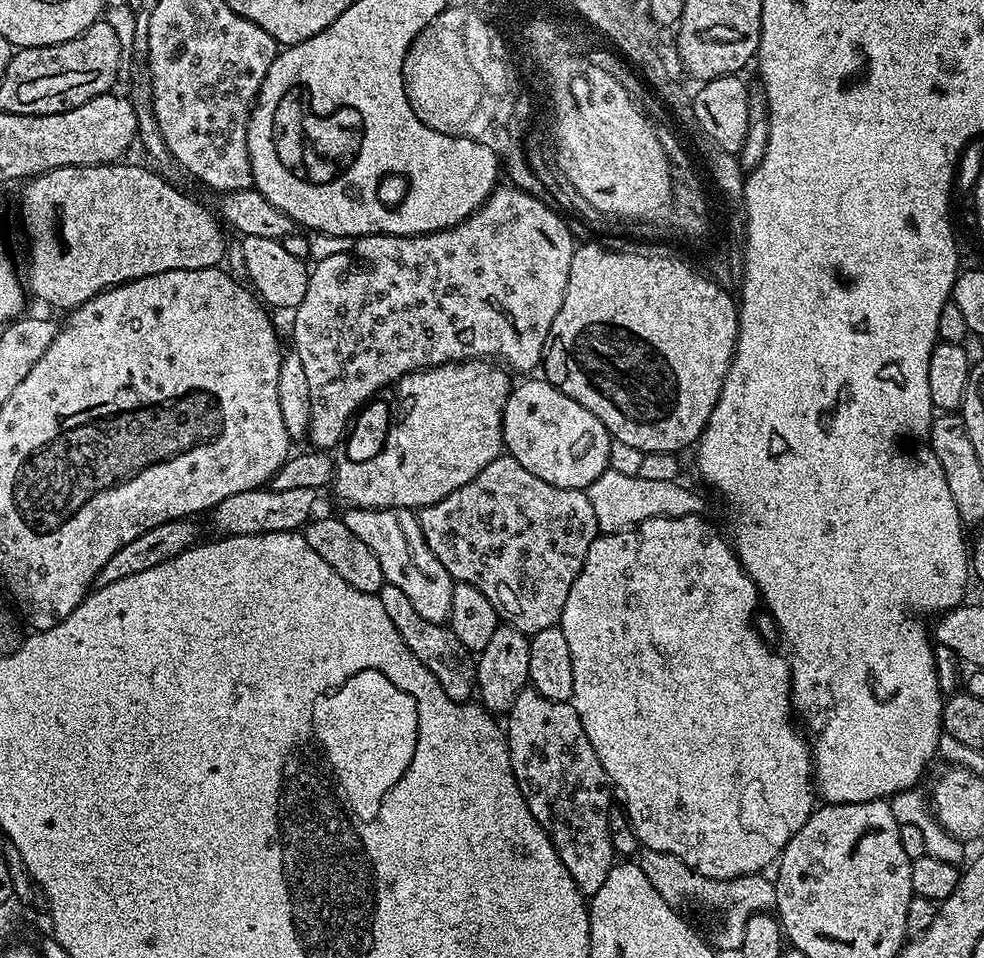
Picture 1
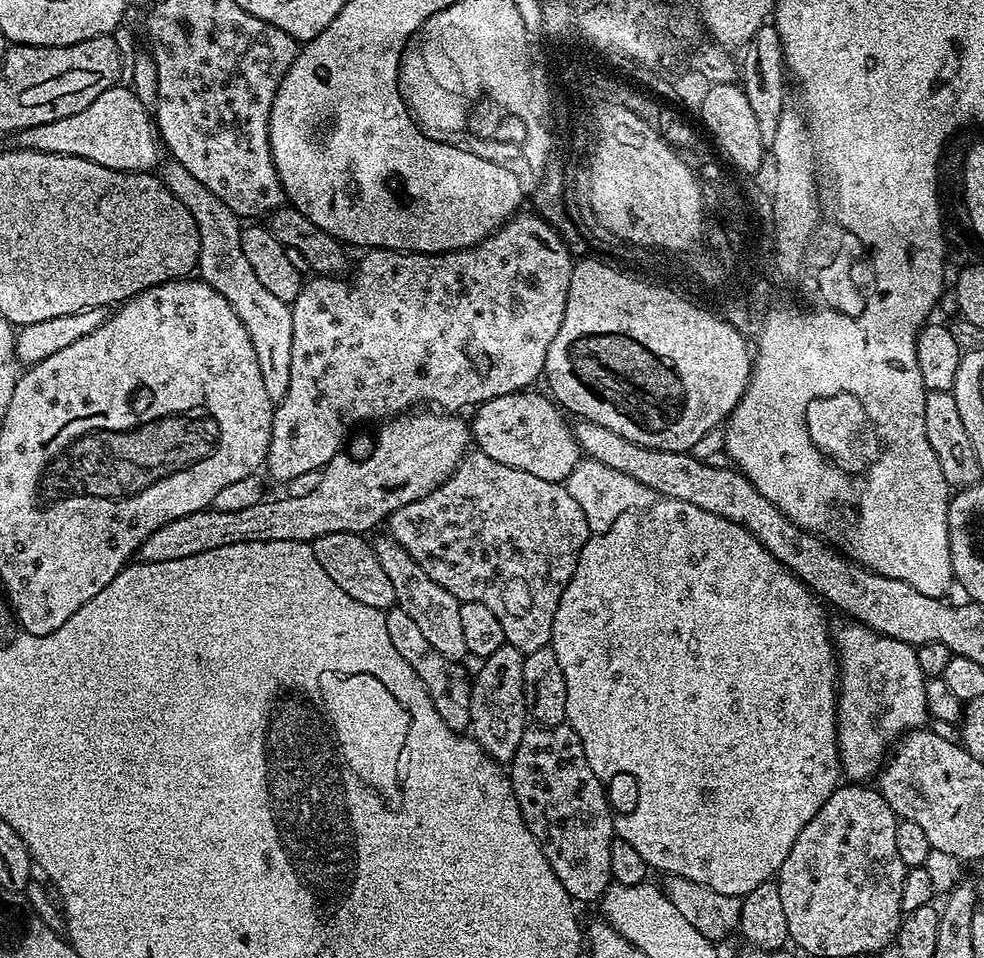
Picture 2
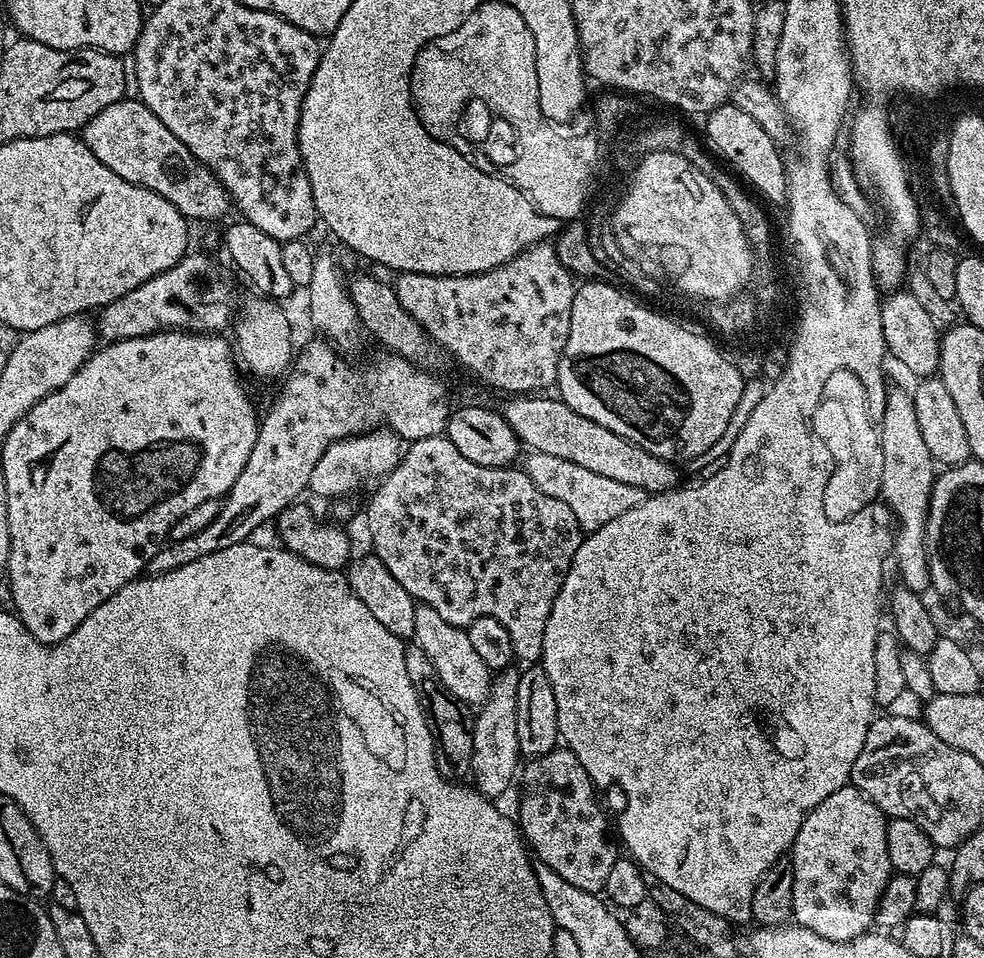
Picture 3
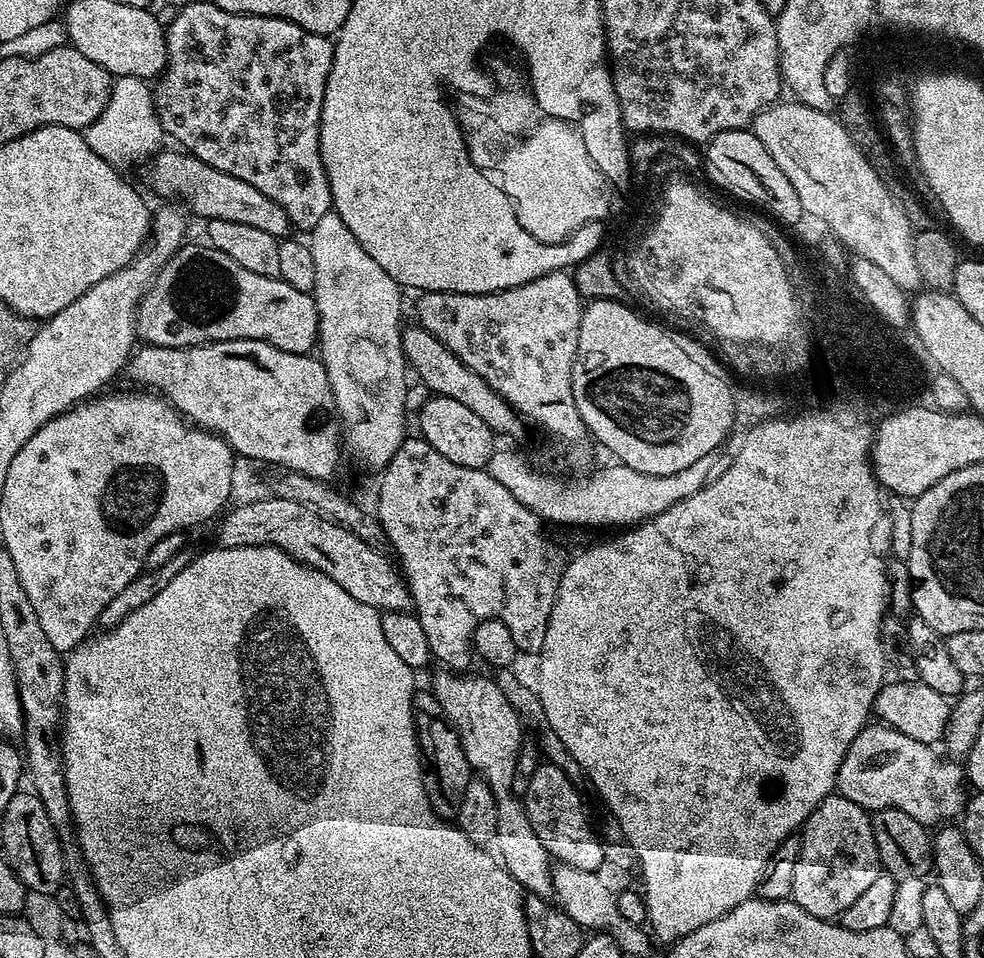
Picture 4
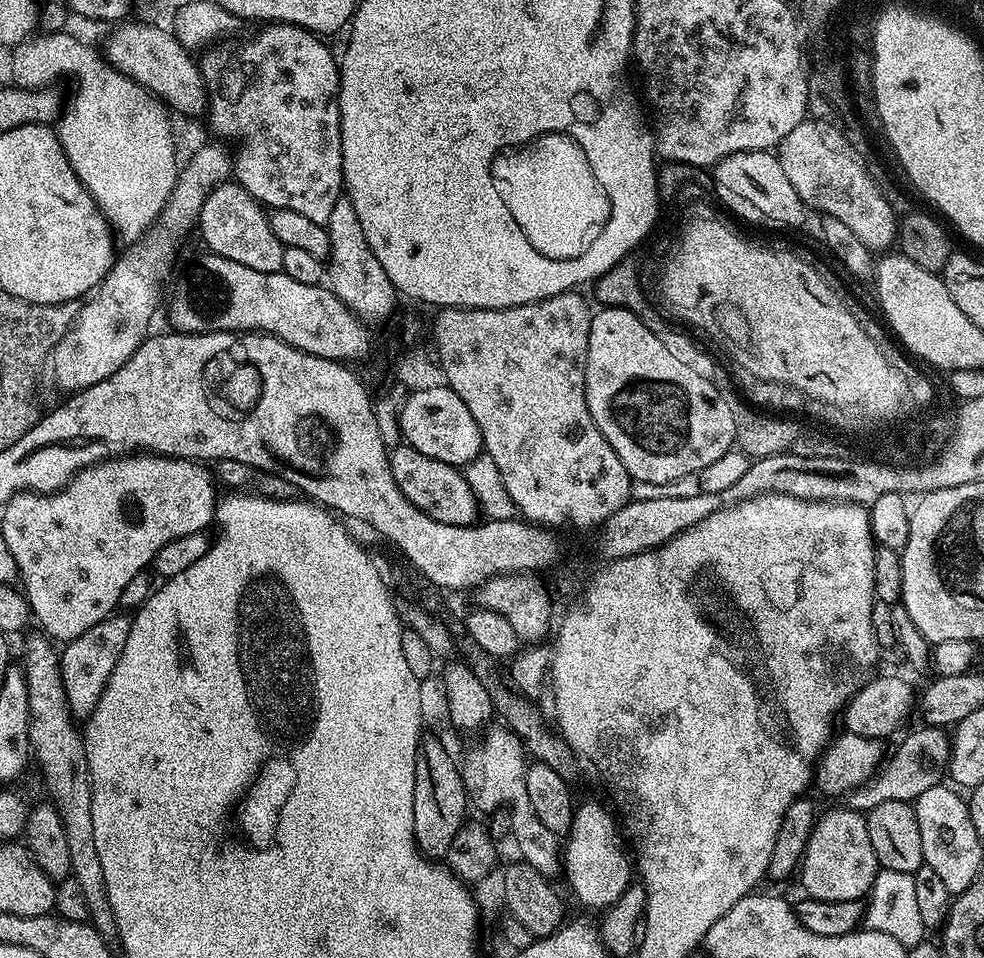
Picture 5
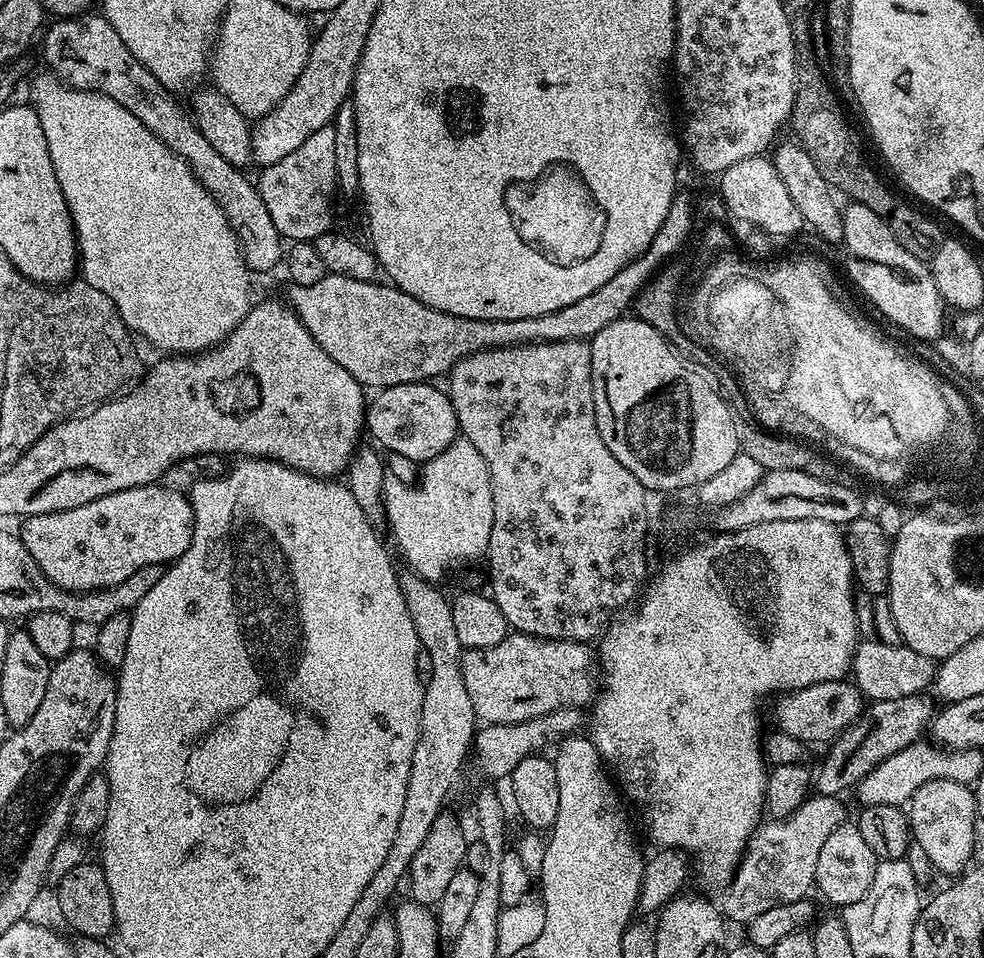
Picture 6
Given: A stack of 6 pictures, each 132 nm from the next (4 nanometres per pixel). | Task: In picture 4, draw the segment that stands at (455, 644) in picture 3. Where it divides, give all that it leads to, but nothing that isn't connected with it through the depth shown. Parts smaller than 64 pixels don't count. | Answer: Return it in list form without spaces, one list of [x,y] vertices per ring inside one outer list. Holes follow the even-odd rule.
[[[440,670],[430,684],[431,691],[436,693],[438,702],[444,707],[452,725],[460,734],[462,750],[466,750],[468,765],[472,768],[473,773],[479,774],[485,780],[507,779],[511,776],[516,779],[516,763],[520,753],[521,737],[520,724],[522,717],[516,712],[514,706],[507,701],[506,694],[499,688],[495,679],[484,676],[464,676],[468,674],[457,674],[452,670]]]

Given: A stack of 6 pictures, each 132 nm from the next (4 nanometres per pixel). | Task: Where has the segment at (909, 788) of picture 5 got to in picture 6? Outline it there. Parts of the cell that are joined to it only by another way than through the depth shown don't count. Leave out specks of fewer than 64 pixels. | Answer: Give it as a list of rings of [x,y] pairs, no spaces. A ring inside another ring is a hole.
[[[812,794],[785,820],[773,819],[761,823],[740,857],[732,881],[723,889],[722,911],[725,917],[729,921],[737,920],[740,926],[744,926],[773,906],[786,906],[786,902],[805,899],[816,883],[822,845],[830,834],[834,834],[834,830],[838,830],[838,826],[846,823],[844,802],[835,796]]]

